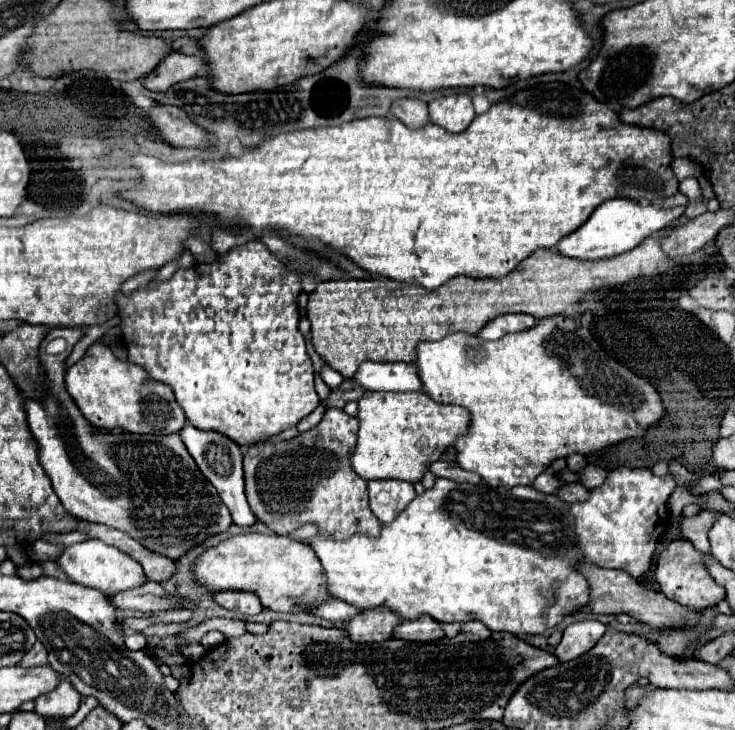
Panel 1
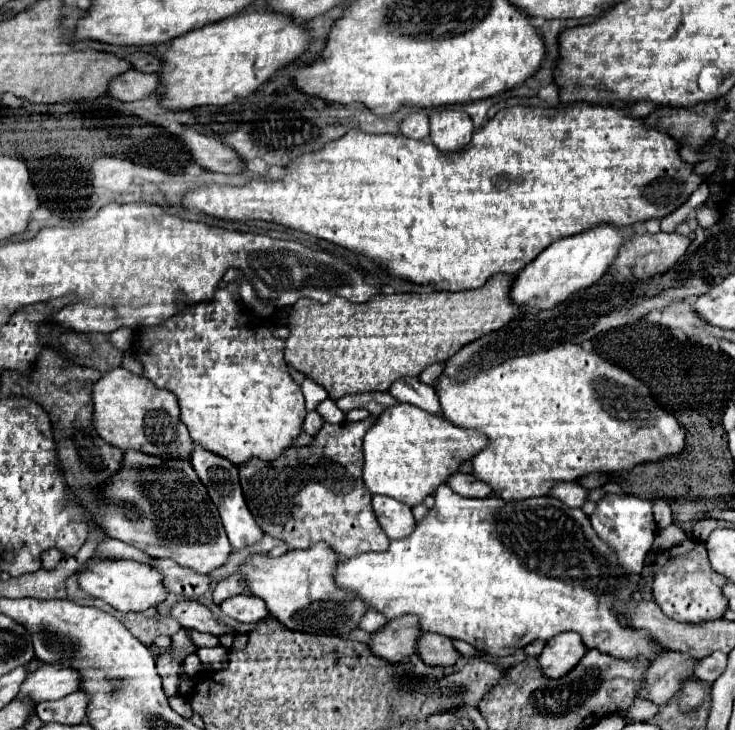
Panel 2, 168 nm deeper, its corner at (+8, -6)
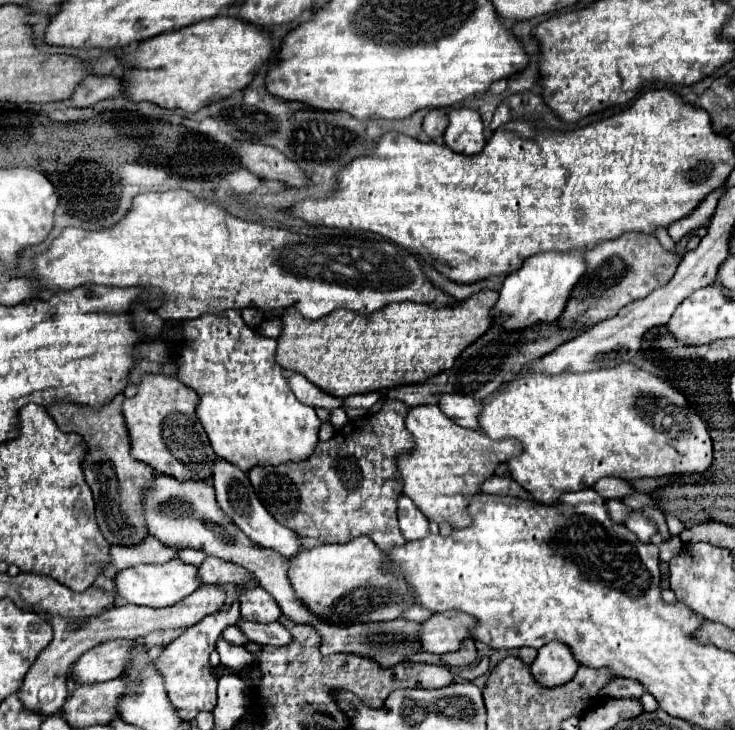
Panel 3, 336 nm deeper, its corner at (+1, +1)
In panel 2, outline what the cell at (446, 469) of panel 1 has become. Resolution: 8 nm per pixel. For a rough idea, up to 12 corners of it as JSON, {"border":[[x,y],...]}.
{"border":[[453,473],[445,485],[463,497],[487,497],[491,487],[473,475]]}

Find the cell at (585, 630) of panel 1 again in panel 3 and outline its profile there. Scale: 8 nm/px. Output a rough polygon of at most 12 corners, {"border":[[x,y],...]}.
{"border":[[550,642],[530,666],[544,688],[572,680],[578,664],[568,646]]}

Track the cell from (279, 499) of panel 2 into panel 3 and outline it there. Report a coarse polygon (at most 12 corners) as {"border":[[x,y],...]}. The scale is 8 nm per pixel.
{"border":[[408,406],[350,420],[304,462],[252,468],[300,536],[406,540],[396,452]]}

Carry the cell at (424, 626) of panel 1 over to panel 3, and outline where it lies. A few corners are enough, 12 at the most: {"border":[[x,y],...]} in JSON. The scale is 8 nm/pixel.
{"border":[[466,640],[458,652],[448,652],[442,662],[468,666],[478,660],[474,640]]}

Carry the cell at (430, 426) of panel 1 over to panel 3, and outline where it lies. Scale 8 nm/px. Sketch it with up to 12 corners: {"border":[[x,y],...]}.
{"border":[[416,406],[398,458],[404,494],[436,524],[466,528],[470,498],[514,438]]}

